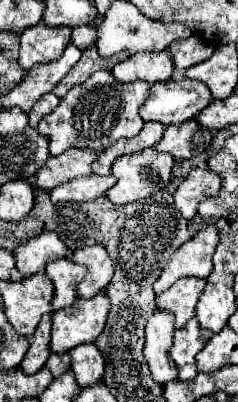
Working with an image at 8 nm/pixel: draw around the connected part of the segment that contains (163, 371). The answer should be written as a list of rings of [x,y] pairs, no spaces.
[[[156,310],[146,324],[146,344],[144,358],[152,372],[152,378],[158,384],[176,380],[176,366],[170,356],[174,334],[174,316],[166,310]]]

